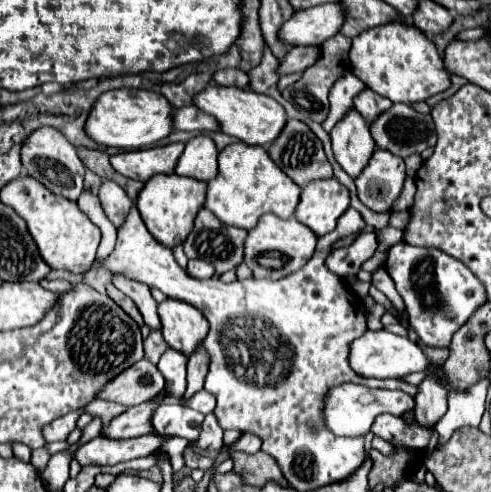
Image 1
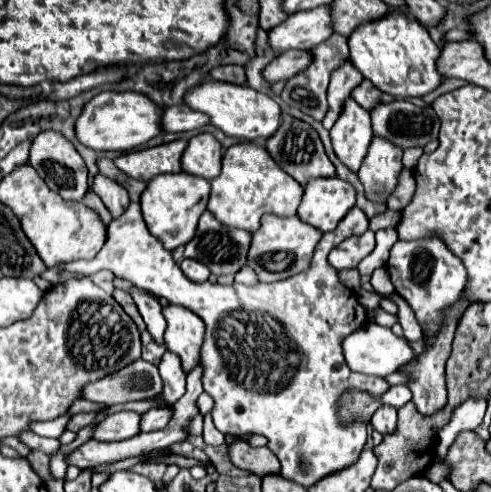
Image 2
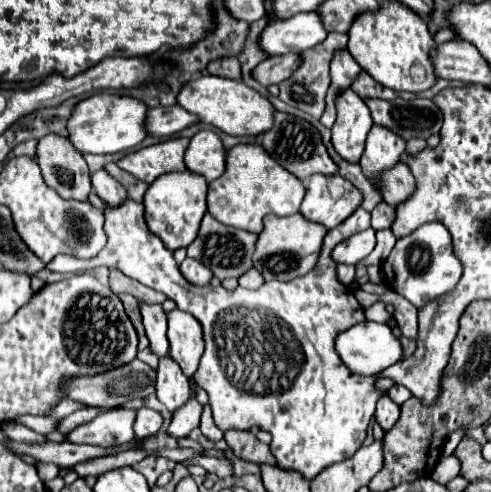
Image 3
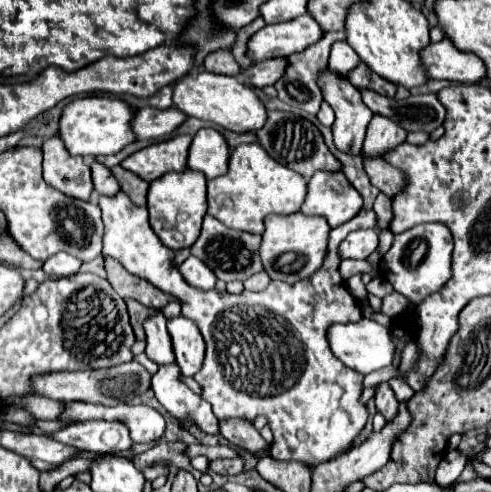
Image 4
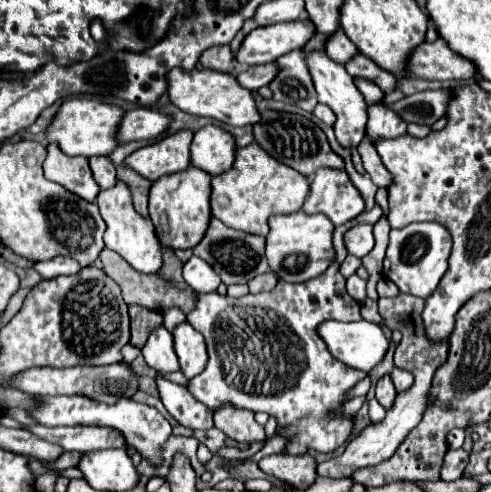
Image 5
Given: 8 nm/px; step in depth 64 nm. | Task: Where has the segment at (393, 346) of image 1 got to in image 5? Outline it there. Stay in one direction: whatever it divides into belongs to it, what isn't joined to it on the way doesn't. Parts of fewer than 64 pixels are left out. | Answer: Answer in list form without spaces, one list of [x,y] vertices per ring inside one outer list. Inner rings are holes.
[[[326,320],[318,326],[318,336],[336,360],[364,372],[370,372],[384,358],[390,344],[380,326],[368,320]]]

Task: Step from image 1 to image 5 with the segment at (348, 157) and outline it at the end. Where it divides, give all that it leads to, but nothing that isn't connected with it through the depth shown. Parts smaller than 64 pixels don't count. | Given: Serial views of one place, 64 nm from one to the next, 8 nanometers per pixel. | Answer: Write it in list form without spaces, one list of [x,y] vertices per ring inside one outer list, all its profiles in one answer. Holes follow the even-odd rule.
[[[310,50],[306,52],[306,64],[310,70],[310,76],[314,80],[316,92],[318,92],[318,102],[330,106],[336,114],[336,124],[334,124],[334,132],[336,138],[342,146],[346,148],[356,148],[360,144],[360,140],[364,138],[364,130],[366,130],[366,102],[364,96],[360,94],[360,90],[356,88],[352,76],[346,72],[346,68],[342,64],[336,64],[324,50]]]

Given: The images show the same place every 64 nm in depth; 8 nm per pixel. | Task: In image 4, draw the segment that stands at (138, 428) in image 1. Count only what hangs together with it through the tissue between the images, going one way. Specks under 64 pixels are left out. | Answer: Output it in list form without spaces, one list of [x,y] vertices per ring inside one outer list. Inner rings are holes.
[[[90,420],[88,424],[70,424],[46,436],[92,454],[124,454],[124,450],[130,450],[132,446],[124,424],[108,424],[104,420]]]

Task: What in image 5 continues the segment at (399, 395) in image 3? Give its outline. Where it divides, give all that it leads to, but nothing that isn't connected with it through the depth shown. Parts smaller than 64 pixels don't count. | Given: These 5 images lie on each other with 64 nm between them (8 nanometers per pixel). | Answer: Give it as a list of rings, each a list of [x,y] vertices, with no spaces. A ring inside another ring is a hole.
[[[394,366],[394,370],[392,370],[392,382],[394,382],[394,386],[396,386],[396,390],[400,392],[400,390],[408,390],[410,388],[410,384],[412,384],[412,372],[408,372],[408,370],[404,370],[404,368],[398,368],[398,366]]]

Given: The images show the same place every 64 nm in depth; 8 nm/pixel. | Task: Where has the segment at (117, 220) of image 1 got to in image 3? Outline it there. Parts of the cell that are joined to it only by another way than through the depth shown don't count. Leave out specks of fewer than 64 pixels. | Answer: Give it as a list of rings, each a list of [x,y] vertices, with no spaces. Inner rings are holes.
[[[104,168],[94,172],[92,174],[92,188],[94,192],[106,202],[106,204],[120,204],[120,200],[126,198],[126,192],[124,192],[124,186],[120,182],[116,182]]]

